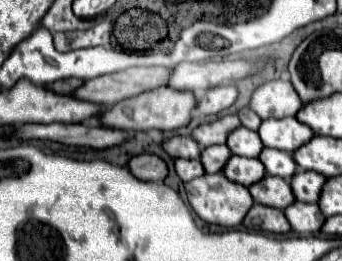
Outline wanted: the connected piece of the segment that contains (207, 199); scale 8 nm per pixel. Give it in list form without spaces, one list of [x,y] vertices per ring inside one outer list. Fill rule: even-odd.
[[[215,173],[215,175],[201,175],[195,177],[193,181],[185,183],[185,193],[189,199],[189,205],[193,207],[193,211],[205,221],[205,223],[213,223],[213,225],[221,225],[221,227],[235,227],[243,221],[245,213],[251,209],[253,205],[253,197],[249,193],[247,187],[233,183],[229,179],[225,179],[223,173]]]

